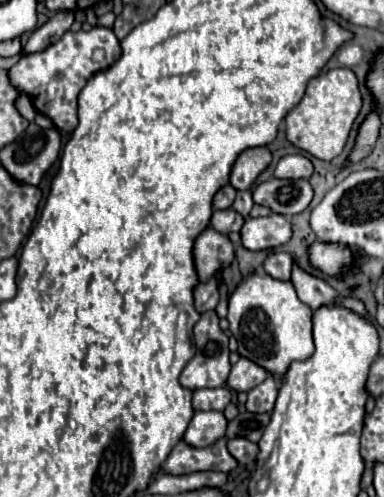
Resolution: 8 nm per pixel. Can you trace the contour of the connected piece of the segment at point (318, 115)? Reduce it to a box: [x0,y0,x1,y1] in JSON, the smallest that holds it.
[286,68,362,158]

